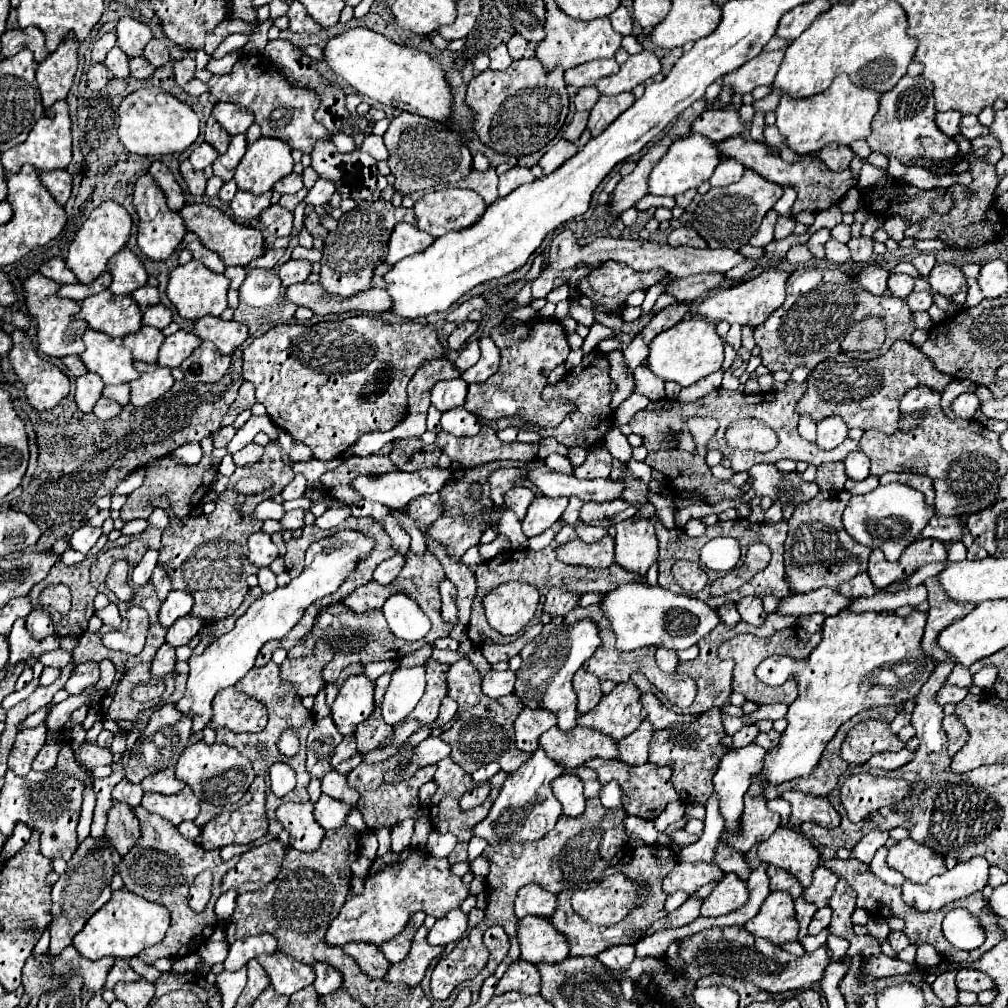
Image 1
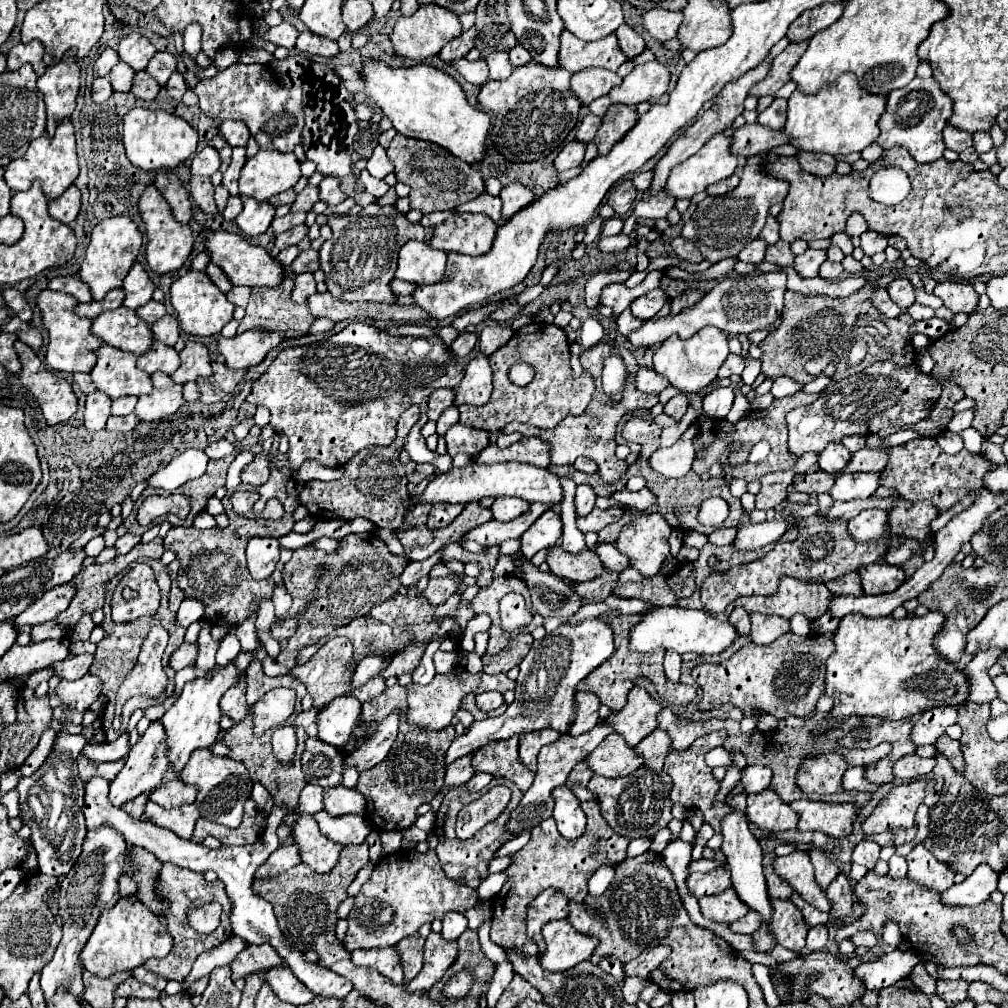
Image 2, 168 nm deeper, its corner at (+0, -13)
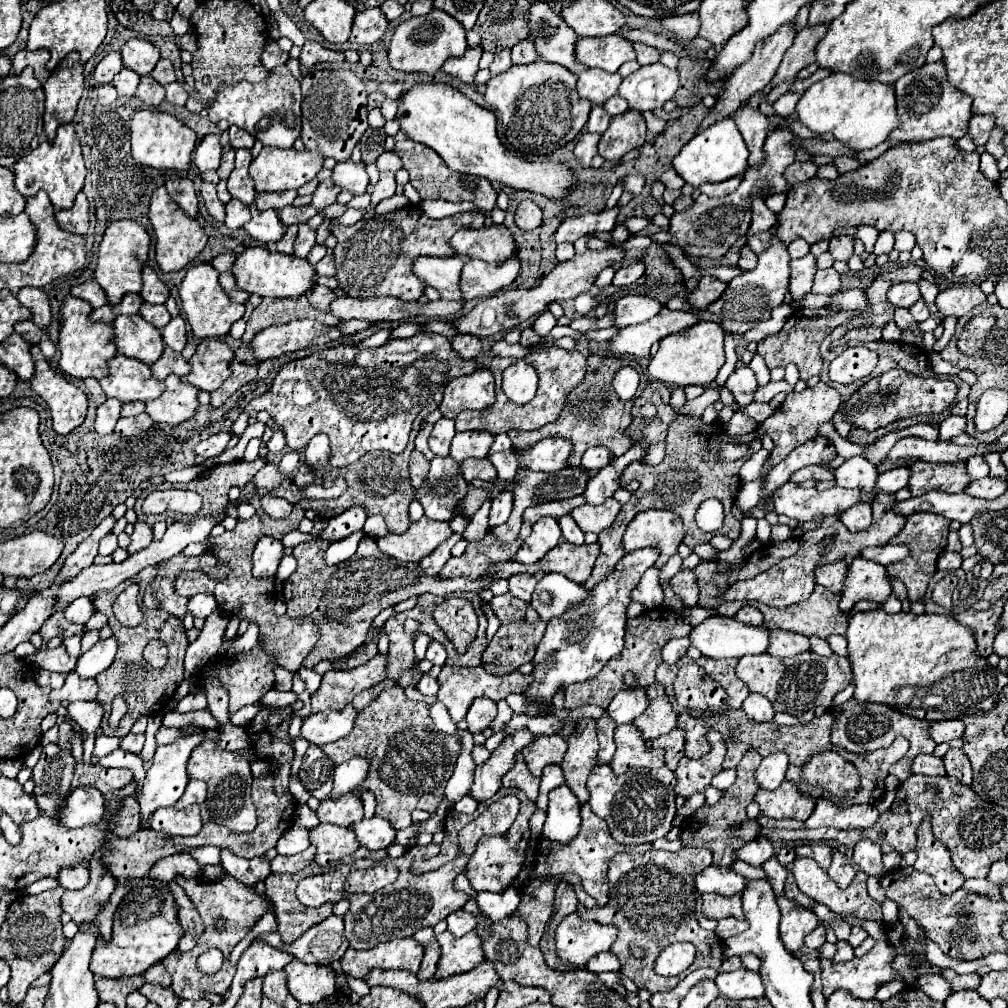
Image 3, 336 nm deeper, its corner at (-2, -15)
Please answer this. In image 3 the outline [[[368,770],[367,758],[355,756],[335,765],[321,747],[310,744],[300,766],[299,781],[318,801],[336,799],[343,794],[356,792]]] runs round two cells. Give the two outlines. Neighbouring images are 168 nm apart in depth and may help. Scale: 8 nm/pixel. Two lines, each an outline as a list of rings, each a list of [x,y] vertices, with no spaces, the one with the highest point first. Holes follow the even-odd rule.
[[[310,744],[300,766],[299,781],[311,797],[318,801],[327,799],[334,783],[335,763],[321,747]]]
[[[359,756],[335,765],[334,783],[328,798],[336,799],[343,794],[356,792],[357,787],[363,783],[368,770],[369,761]]]

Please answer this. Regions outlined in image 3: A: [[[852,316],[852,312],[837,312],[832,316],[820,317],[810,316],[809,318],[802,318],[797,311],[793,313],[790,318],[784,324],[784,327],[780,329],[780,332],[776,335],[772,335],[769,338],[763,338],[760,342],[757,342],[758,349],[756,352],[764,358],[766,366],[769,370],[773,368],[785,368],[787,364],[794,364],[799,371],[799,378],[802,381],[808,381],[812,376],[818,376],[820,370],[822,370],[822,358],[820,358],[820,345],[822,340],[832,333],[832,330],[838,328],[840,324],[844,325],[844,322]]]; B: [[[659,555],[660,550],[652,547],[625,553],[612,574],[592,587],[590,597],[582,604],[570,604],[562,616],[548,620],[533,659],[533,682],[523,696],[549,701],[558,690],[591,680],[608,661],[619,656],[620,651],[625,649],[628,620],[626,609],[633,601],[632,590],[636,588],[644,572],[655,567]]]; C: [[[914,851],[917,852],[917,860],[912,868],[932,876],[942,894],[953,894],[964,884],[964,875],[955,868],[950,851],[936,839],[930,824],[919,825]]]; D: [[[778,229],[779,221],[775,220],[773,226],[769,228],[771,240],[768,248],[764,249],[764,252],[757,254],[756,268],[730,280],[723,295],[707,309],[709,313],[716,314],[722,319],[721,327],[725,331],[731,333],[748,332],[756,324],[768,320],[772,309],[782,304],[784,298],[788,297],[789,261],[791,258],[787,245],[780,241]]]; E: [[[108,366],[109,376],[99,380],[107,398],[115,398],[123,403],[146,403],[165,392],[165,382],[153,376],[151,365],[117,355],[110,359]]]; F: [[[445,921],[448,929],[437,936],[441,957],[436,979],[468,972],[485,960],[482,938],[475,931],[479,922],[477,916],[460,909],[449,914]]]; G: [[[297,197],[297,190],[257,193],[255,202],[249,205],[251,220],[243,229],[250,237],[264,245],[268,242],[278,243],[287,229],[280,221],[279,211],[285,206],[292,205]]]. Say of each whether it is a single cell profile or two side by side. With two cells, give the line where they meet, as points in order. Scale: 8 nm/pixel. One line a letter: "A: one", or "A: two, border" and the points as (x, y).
A: one
B: one
C: one
D: one
E: one
F: two, border (447, 930), (456, 936), (474, 931)
G: two, border (254, 203), (260, 210), (271, 208), (278, 213)

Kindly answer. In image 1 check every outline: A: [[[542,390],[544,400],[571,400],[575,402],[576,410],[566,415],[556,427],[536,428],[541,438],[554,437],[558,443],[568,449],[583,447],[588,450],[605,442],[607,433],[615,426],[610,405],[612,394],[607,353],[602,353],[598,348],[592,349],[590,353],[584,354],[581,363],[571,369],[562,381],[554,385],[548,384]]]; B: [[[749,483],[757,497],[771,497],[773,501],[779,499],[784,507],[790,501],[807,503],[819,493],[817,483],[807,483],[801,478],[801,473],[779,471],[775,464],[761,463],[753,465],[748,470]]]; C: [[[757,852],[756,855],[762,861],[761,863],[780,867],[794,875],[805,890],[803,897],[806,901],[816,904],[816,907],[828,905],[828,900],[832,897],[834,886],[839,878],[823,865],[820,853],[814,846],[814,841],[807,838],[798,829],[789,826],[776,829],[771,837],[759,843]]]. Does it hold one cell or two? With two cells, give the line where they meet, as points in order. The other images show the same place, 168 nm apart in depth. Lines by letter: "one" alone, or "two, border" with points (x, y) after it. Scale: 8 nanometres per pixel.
A: one
B: one
C: two, border (821, 863), (813, 870), (812, 880), (805, 890)

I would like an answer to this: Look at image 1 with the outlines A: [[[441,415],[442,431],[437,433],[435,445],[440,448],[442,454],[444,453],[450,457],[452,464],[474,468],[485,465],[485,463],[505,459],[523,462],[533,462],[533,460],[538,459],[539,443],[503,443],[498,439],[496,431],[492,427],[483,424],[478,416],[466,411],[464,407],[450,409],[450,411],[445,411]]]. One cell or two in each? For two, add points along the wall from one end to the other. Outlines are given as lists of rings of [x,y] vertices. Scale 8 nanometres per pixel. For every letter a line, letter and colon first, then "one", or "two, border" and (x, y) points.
A: two, border (482, 423), (477, 433), (472, 436), (454, 436), (442, 430)

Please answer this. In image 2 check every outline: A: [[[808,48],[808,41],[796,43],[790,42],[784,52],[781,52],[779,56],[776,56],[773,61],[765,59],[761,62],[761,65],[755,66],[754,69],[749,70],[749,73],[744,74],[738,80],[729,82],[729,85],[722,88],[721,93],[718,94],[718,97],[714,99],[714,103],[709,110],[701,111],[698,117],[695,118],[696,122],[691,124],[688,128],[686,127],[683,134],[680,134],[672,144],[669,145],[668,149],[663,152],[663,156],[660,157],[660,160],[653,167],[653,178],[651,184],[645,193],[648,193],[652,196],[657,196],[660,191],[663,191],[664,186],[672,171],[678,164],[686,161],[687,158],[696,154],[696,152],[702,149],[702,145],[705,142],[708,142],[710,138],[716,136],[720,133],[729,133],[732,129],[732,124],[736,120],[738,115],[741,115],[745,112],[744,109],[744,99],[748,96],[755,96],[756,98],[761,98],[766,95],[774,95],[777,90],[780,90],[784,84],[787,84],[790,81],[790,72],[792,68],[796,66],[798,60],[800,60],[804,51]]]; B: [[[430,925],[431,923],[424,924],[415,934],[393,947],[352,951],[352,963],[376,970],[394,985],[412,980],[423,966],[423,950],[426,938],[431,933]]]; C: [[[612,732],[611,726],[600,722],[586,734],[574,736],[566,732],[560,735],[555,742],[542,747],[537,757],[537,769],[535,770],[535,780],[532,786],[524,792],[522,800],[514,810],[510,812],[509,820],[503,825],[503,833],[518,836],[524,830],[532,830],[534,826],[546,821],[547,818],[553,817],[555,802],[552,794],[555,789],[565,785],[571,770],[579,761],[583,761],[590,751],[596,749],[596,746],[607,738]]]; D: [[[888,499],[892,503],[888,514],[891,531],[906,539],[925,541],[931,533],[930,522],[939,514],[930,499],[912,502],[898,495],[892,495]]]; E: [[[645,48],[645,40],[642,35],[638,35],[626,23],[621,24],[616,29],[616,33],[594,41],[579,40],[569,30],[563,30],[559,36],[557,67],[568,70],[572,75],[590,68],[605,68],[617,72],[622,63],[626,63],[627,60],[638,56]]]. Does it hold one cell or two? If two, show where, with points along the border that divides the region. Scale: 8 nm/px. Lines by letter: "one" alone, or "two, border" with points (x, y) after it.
A: two, border (771, 61), (769, 69), (764, 76), (748, 90), (748, 93)
B: two, border (394, 947), (400, 964), (404, 980)
C: one
D: one
E: two, border (615, 33), (614, 35), (619, 47), (628, 59)

